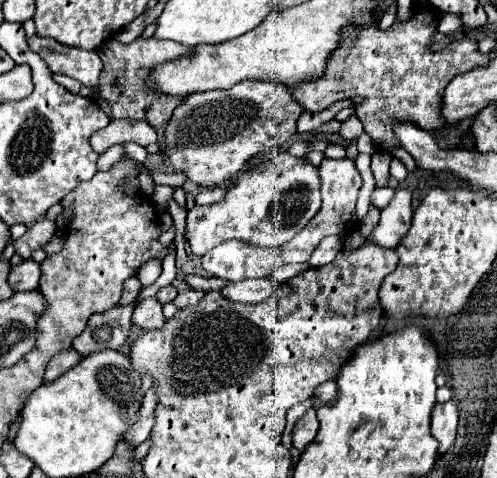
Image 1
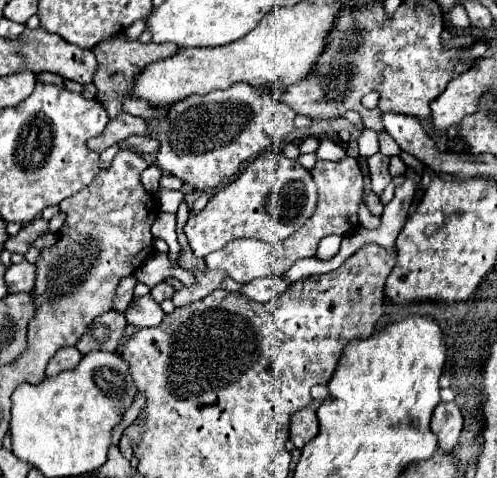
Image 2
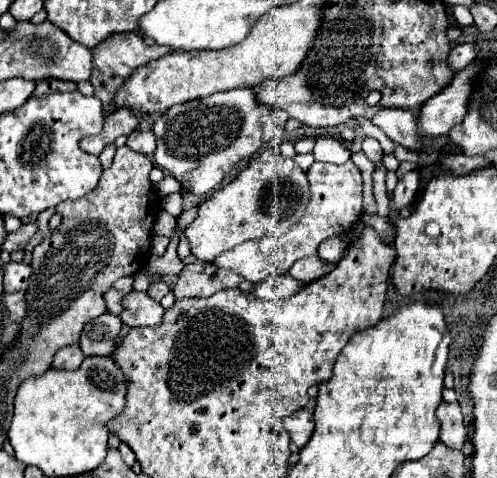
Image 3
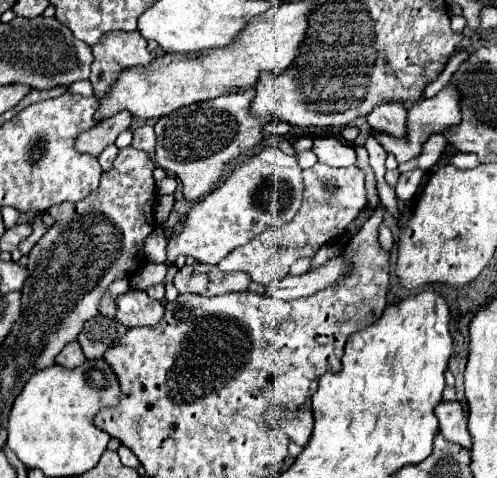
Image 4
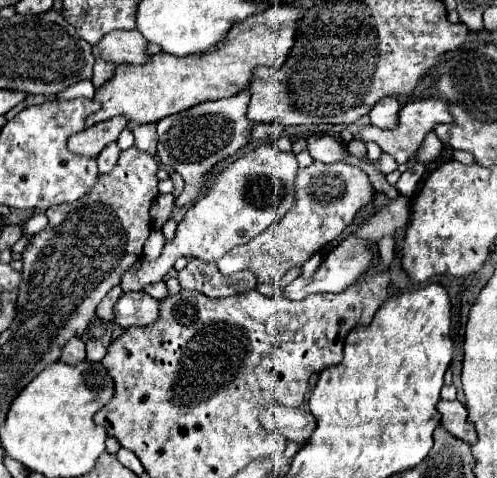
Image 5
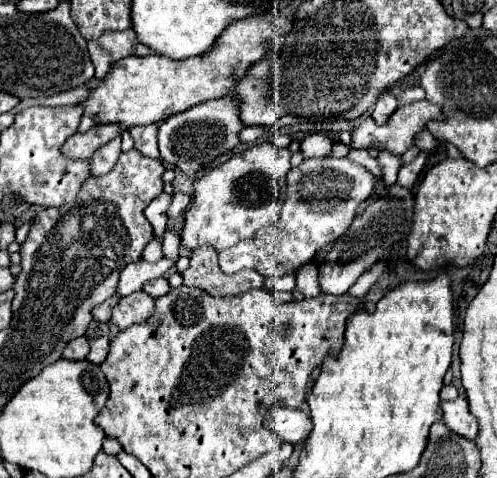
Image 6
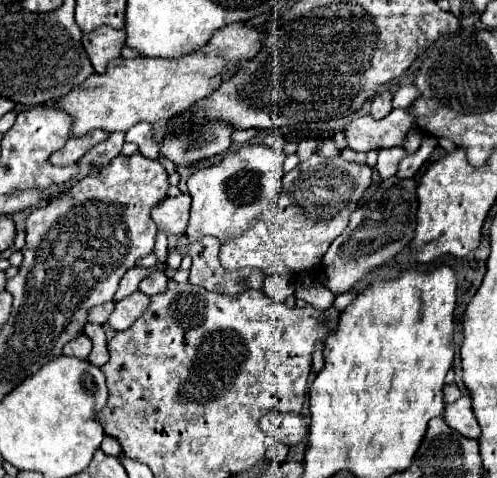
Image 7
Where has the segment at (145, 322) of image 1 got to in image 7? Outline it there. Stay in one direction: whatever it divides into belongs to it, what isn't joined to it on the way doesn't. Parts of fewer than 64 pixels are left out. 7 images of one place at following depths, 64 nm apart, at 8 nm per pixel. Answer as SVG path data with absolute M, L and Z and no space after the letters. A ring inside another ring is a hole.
M134 292L134 294L126 296L124 300L116 302L116 308L110 314L108 324L114 330L126 330L142 316L144 308L148 308L148 296L144 296L142 292Z

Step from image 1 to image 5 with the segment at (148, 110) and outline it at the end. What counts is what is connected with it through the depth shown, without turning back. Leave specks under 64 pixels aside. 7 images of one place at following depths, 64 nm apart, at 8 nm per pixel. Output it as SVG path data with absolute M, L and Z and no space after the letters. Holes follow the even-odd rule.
M114 30L106 34L98 44L92 46L92 54L96 58L92 84L102 86L116 70L118 64L142 64L148 60L146 56L148 42L136 30Z

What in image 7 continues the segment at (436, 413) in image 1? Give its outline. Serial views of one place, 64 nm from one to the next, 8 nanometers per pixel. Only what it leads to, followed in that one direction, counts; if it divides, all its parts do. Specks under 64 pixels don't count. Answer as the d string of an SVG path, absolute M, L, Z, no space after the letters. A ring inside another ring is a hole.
M462 396L462 398L456 400L454 404L446 404L446 408L444 408L444 418L446 418L446 424L448 424L452 430L460 432L462 436L474 438L474 440L480 438L480 424L478 424L478 420L474 418L472 398L470 398L470 396Z

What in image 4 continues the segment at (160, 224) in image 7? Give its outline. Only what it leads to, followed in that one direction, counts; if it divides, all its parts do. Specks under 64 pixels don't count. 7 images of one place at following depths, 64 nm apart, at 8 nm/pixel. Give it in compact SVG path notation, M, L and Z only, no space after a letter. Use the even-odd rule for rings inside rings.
M254 88L220 96L210 102L190 104L188 108L180 108L180 112L162 116L156 122L156 164L182 180L186 200L200 200L208 194L222 176L226 164L248 154L262 140L262 126L270 120L256 118L248 112L252 98Z

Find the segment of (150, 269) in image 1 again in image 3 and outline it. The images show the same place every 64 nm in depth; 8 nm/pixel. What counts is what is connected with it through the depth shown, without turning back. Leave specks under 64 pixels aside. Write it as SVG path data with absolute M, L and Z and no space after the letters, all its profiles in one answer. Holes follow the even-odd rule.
M170 238L170 246L168 246L166 254L162 258L150 258L148 268L156 270L162 276L166 276L166 274L178 274L184 268L184 264L176 256L176 248L178 248L178 242L174 242L174 238Z

